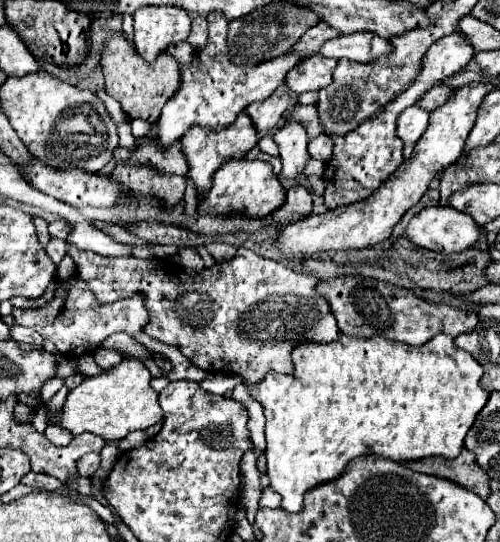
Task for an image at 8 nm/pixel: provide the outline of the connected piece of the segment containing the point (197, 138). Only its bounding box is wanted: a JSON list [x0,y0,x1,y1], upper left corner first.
[182,114,258,198]

